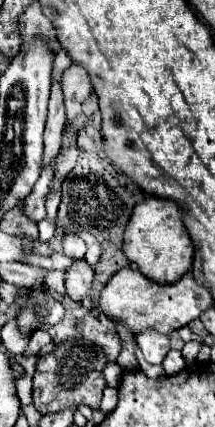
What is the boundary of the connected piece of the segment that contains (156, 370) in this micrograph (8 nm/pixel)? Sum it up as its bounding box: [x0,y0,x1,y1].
[135,345,165,378]

